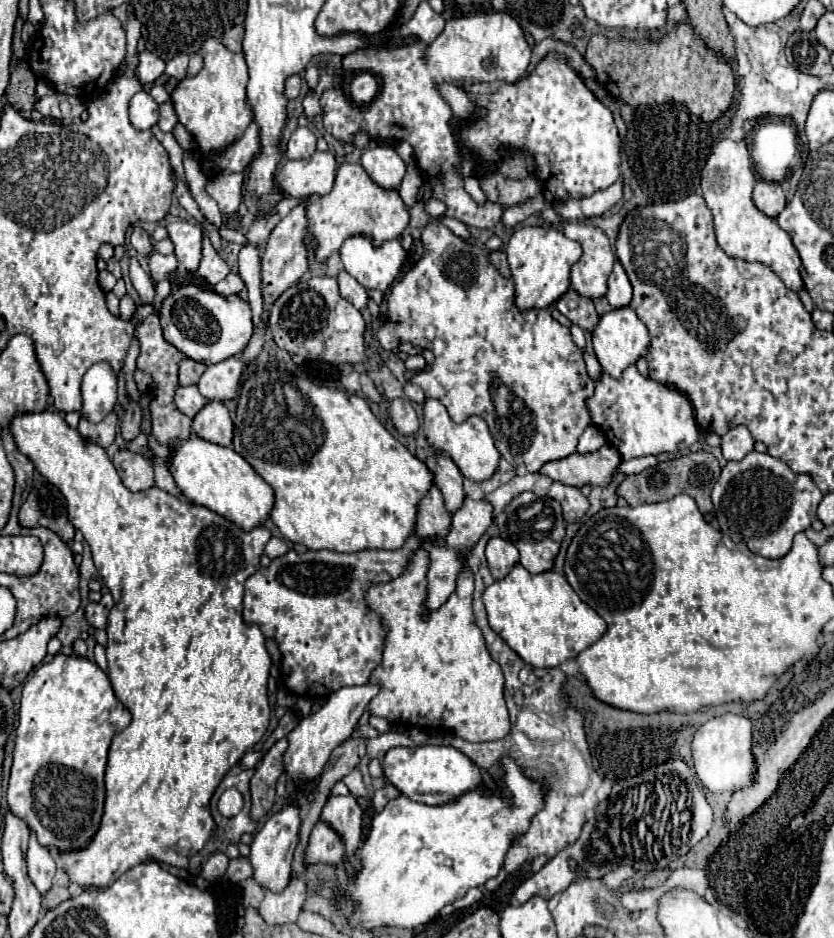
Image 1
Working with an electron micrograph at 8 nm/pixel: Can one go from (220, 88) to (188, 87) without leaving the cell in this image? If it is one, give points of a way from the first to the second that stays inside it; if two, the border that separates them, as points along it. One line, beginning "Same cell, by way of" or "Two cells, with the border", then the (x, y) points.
Same cell, by way of (204, 85)

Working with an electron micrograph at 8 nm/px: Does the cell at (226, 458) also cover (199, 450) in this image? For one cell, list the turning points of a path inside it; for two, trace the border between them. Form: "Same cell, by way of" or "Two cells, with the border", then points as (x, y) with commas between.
Same cell, by way of (213, 456)

